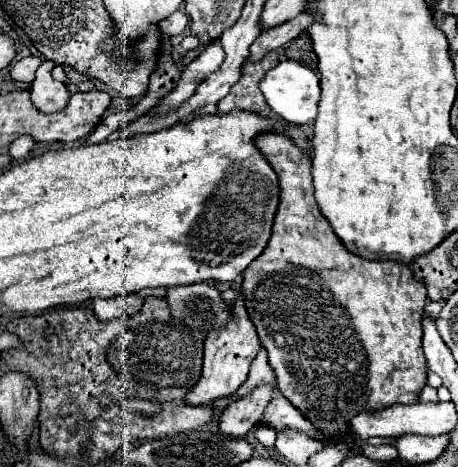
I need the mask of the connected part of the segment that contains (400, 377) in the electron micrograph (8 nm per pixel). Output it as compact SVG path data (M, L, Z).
M269 132L255 142L279 176L281 202L267 248L243 272L245 306L269 354L279 392L311 420L323 438L353 448L357 440L349 436L349 424L357 414L377 412L399 402L419 402L419 394L427 384L427 360L421 348L421 318L427 290L423 282L413 278L409 266L393 260L357 258L341 246L341 240L333 234L313 200L311 156L307 152L297 148L285 134Z

